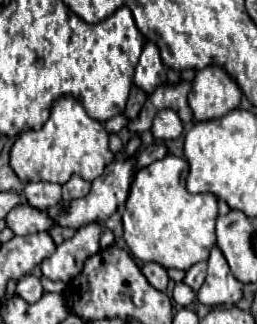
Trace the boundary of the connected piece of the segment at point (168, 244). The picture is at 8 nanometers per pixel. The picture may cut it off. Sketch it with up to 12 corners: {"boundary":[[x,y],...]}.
{"boundary":[[186,159],[134,175],[122,215],[134,257],[188,271],[216,243],[212,193]]}

